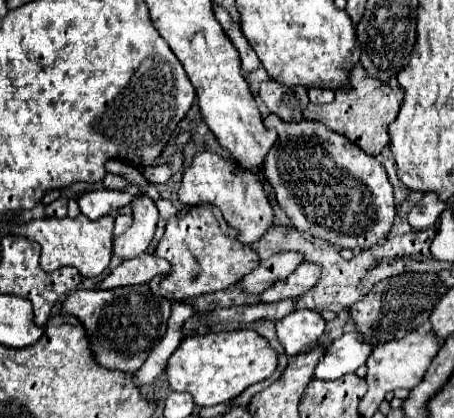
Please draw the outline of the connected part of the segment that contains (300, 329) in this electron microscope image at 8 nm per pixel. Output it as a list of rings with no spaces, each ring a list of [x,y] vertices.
[[[296,309],[284,319],[276,321],[278,339],[290,357],[302,353],[310,345],[316,345],[324,335],[324,327],[326,321],[312,309]]]

